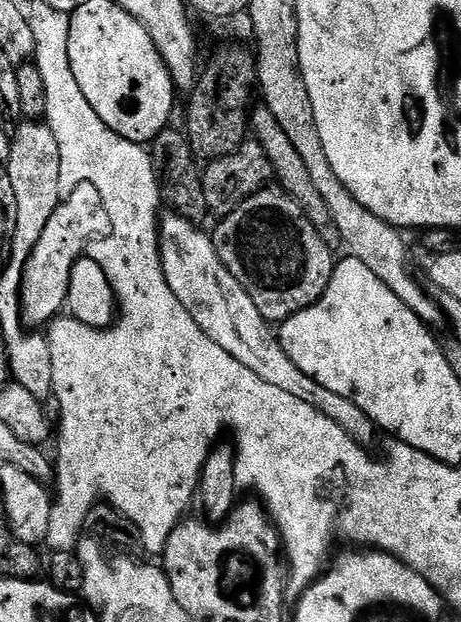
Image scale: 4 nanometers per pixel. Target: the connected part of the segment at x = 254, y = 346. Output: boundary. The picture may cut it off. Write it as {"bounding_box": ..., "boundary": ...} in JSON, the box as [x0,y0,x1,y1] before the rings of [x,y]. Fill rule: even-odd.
{"bounding_box":[158,212,380,446],"boundary":[[[163,212],[160,217],[158,250],[168,287],[172,287],[176,299],[184,303],[184,311],[188,311],[188,315],[196,319],[200,331],[204,331],[204,335],[208,335],[212,343],[224,347],[224,351],[228,351],[232,359],[244,363],[248,371],[256,371],[256,375],[260,375],[264,383],[272,383],[272,387],[280,387],[283,391],[296,395],[296,399],[311,404],[318,411],[324,411],[324,415],[340,423],[340,427],[344,427],[344,431],[348,431],[348,435],[352,435],[359,445],[373,446],[373,441],[380,437],[380,430],[374,420],[364,415],[364,411],[360,411],[360,407],[356,407],[352,399],[344,399],[344,395],[328,391],[328,387],[323,387],[321,383],[316,383],[316,379],[304,375],[304,371],[300,371],[300,367],[296,367],[296,363],[288,359],[288,351],[284,351],[284,347],[278,342],[278,334],[271,322],[266,321],[260,311],[256,311],[252,295],[248,295],[248,291],[240,287],[236,275],[232,275],[228,267],[224,267],[211,234],[201,233],[198,229],[201,228],[196,227],[195,222],[184,219],[178,213]]]}

